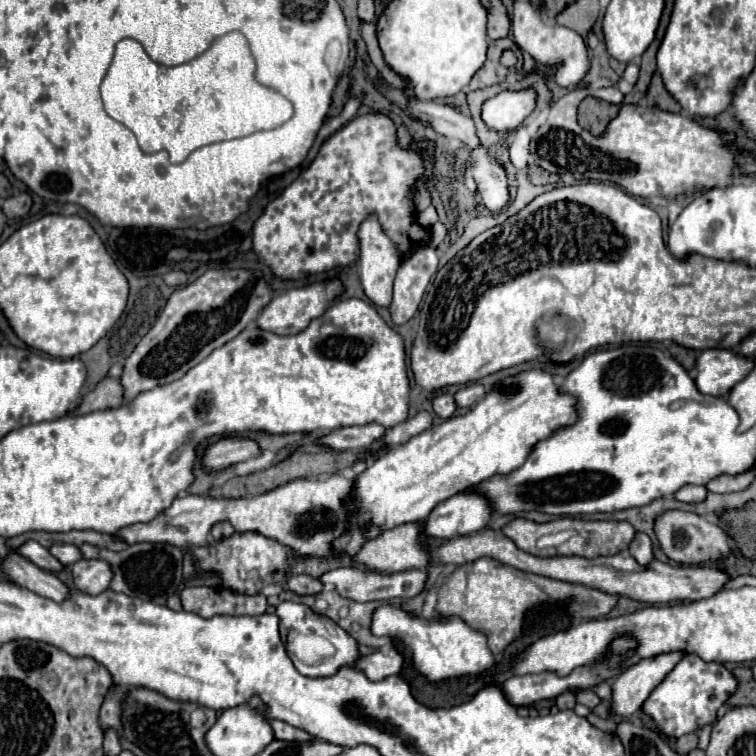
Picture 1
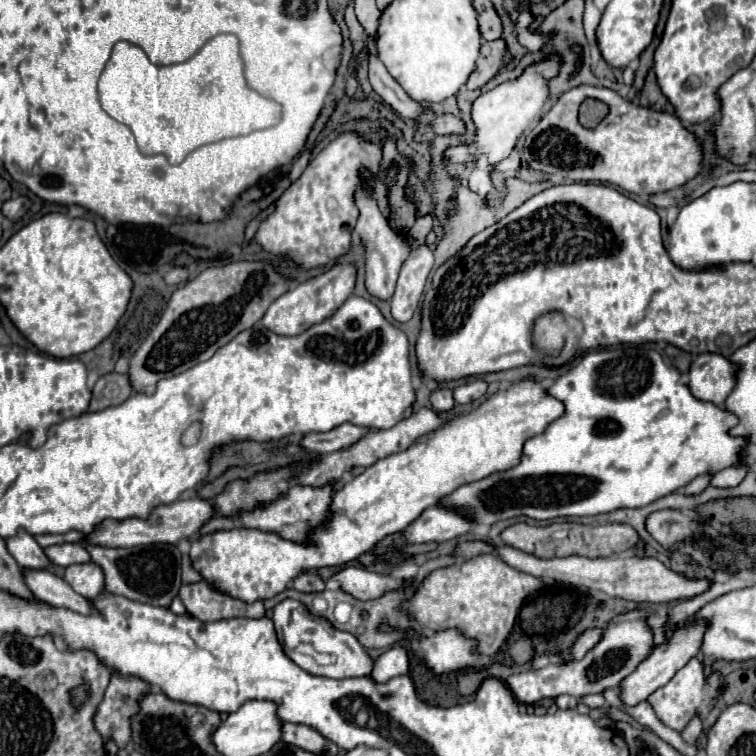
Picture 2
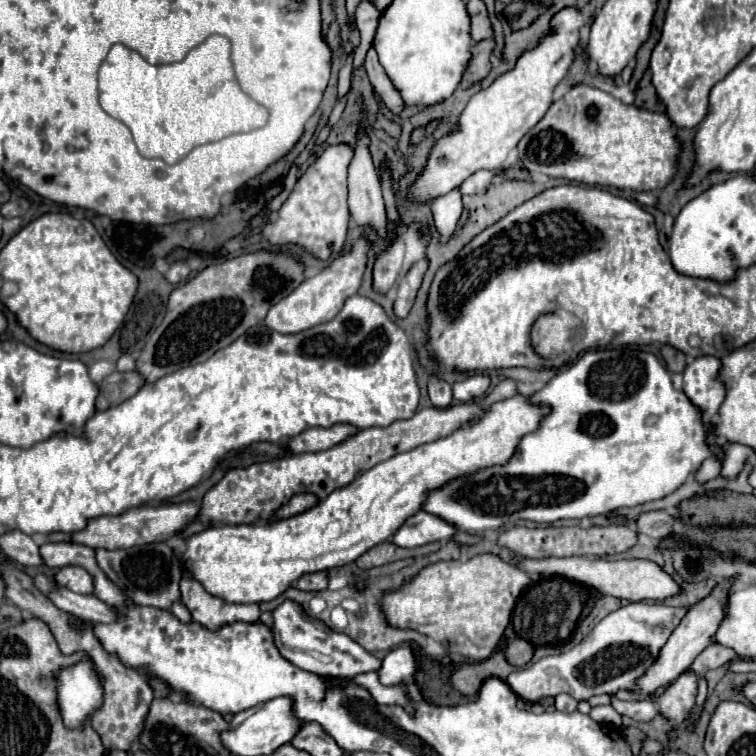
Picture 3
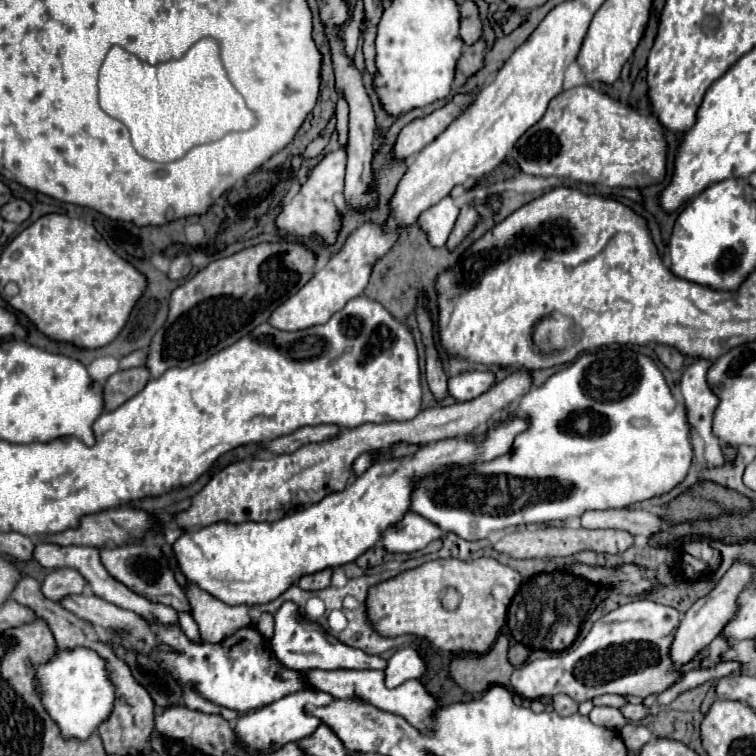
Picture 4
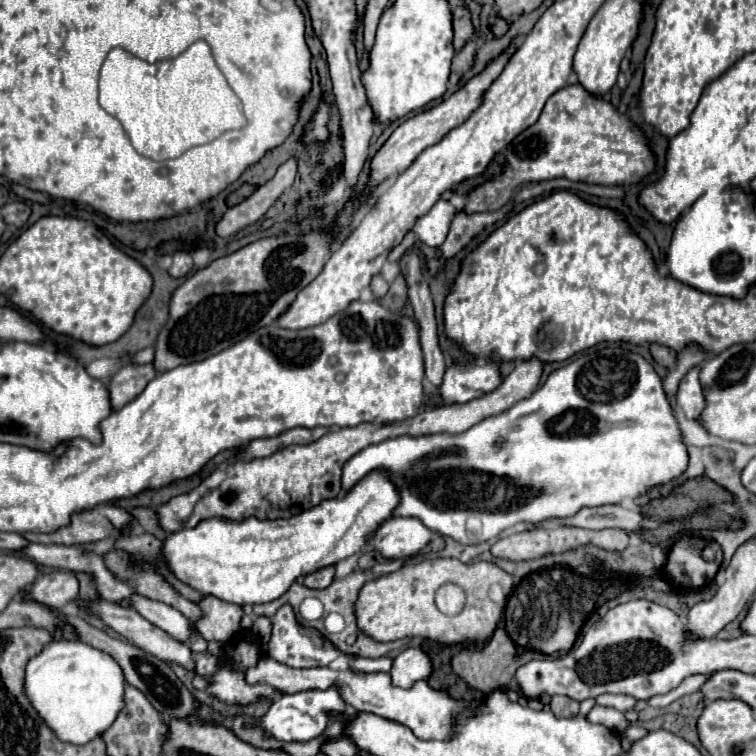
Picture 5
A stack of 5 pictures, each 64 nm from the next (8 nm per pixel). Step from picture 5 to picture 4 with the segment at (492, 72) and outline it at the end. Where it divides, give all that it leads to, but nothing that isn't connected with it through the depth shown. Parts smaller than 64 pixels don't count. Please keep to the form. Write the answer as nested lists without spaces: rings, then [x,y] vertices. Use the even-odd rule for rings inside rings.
[[[456,94],[454,100],[446,104],[444,108],[428,114],[426,118],[418,118],[410,122],[400,132],[398,144],[394,146],[396,158],[410,158],[418,150],[422,150],[426,144],[430,144],[440,132],[444,132],[452,124],[452,120],[462,112],[462,106],[468,102],[470,102],[470,96]]]

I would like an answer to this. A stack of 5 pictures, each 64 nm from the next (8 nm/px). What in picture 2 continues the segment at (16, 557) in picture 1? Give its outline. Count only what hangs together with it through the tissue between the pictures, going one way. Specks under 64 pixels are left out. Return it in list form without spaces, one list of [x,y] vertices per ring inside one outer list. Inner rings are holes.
[[[22,570],[24,572],[24,582],[28,584],[30,592],[42,600],[48,602],[52,606],[62,606],[62,608],[70,608],[78,614],[90,614],[90,602],[76,594],[66,580],[58,578],[56,574],[48,572],[48,570]]]

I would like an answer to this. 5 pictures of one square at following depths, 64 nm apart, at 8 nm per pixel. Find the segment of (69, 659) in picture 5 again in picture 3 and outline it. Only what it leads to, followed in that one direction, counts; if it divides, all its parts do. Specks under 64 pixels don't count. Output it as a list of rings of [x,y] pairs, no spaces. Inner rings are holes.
[[[92,660],[78,662],[58,674],[58,704],[68,728],[80,728],[102,704],[104,690],[94,674]]]

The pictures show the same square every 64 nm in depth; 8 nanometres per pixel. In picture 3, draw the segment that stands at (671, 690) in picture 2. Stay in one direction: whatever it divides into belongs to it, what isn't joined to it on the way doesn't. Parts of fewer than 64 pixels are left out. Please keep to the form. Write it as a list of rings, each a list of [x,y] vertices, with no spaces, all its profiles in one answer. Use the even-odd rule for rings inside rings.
[[[684,670],[660,696],[648,696],[650,702],[656,704],[662,718],[668,724],[678,726],[688,720],[692,708],[696,706],[700,676],[694,670]]]

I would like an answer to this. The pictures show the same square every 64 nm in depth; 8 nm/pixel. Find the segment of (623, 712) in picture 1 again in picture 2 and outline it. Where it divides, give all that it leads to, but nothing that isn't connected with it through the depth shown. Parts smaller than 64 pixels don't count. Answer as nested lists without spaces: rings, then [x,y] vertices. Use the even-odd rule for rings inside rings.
[[[696,620],[692,624],[684,624],[680,626],[674,636],[668,640],[668,644],[664,646],[656,646],[642,662],[640,666],[628,674],[622,684],[620,684],[620,700],[626,704],[626,706],[636,706],[640,702],[644,702],[654,690],[658,690],[660,686],[664,686],[674,674],[676,670],[680,670],[692,656],[698,656],[698,650],[700,650],[700,644],[702,644],[702,634],[706,630],[706,622],[704,620]]]

